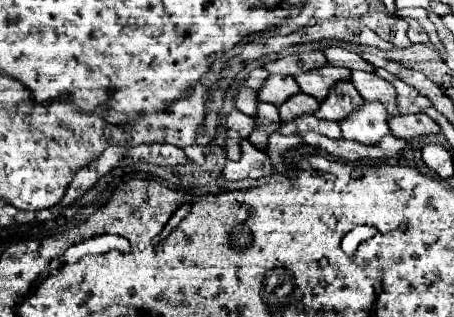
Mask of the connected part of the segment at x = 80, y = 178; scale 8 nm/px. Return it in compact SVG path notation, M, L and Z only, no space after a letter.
M91 161L87 167L79 169L67 189L67 193L63 195L63 205L73 203L77 197L81 197L87 189L91 189L97 181L97 173L95 173L95 161Z

